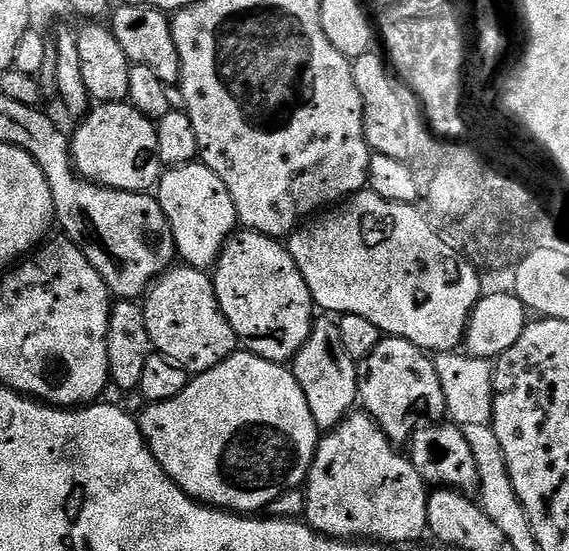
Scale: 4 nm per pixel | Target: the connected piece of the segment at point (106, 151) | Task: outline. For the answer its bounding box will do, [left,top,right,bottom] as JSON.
[71,102,163,193]

